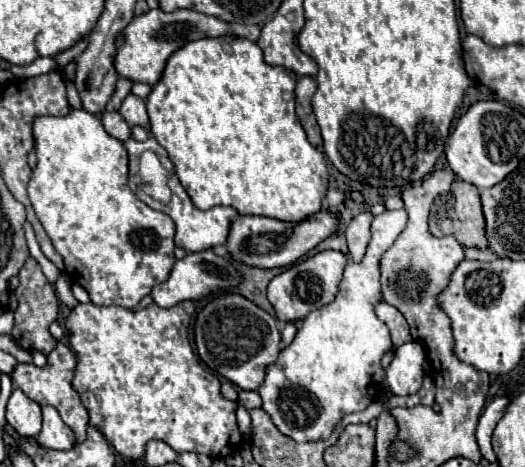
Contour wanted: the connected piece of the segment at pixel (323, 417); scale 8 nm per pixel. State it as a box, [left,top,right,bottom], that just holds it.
[257,209,407,443]

